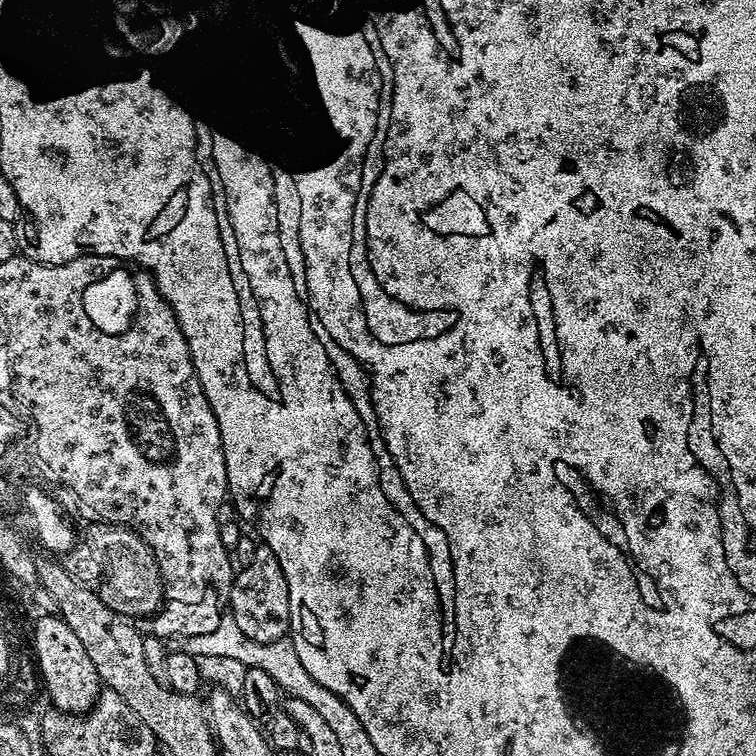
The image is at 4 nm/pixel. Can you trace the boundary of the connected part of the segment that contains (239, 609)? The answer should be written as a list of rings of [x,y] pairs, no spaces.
[[[262,542],[257,543],[250,566],[239,569],[232,577],[232,586],[226,593],[230,615],[238,622],[238,630],[254,642],[269,644],[289,635],[290,590],[286,586],[286,574],[278,562],[276,552]]]

